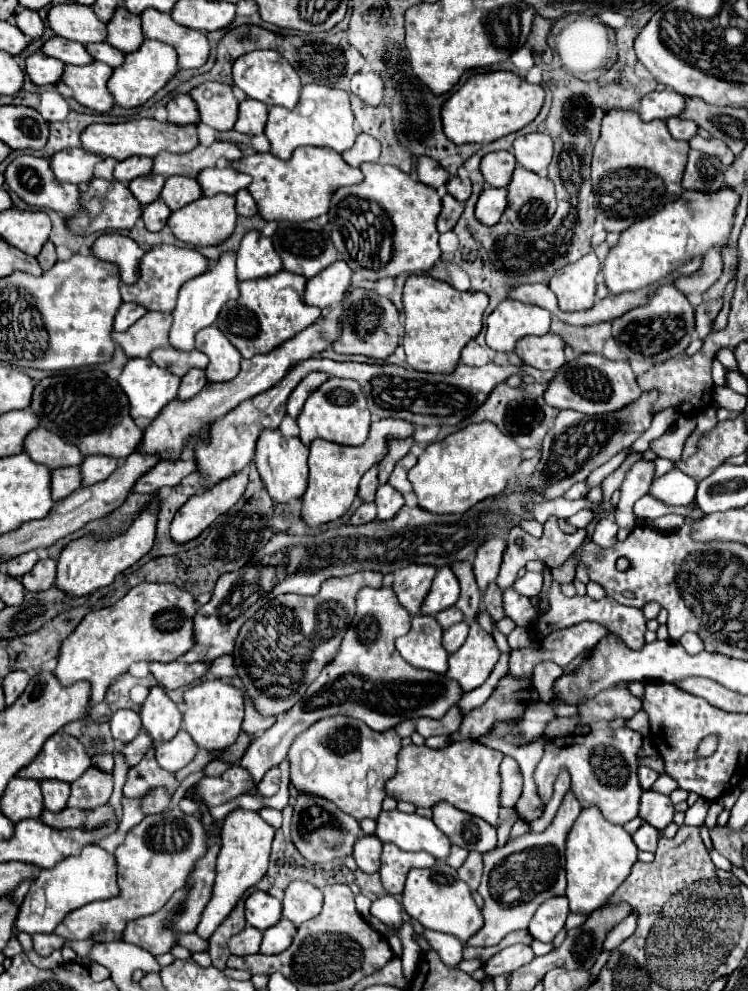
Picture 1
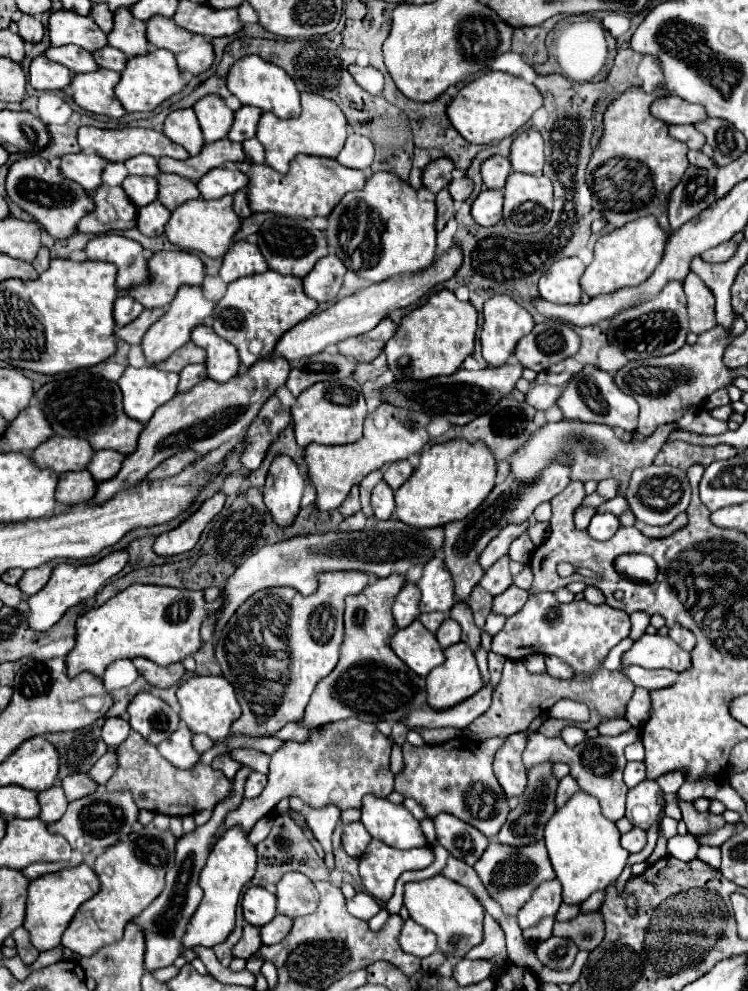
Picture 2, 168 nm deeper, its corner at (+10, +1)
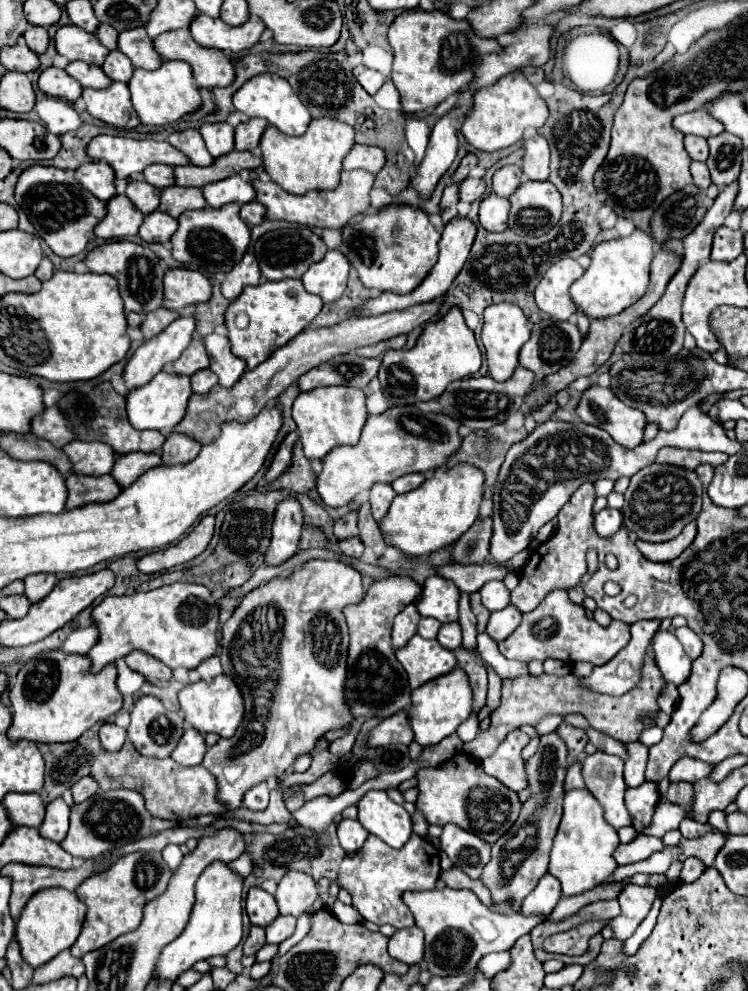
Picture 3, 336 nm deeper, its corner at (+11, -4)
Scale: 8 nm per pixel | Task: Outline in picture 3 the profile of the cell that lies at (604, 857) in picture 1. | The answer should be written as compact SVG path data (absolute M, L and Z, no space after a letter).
M588 789L568 791L564 795L564 815L554 837L548 865L548 873L562 883L562 895L574 897L602 885L618 867L616 859L612 857L618 843L616 829L604 821L602 807L592 793Z

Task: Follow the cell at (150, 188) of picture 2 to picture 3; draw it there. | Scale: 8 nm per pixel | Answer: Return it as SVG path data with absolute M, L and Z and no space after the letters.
M136 179L136 181L130 181L128 187L126 187L126 197L144 213L152 213L158 209L160 205L160 189L142 181L142 179Z

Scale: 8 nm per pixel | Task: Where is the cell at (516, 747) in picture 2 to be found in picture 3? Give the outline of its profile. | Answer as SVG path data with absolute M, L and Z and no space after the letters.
M520 729L510 731L508 737L500 743L500 747L482 761L482 767L488 775L496 777L502 785L506 785L516 793L520 793L528 785L524 773L524 761L520 757L520 751L528 741L530 737Z

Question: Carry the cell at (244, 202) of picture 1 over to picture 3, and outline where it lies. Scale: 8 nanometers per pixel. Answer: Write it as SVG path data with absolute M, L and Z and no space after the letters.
M250 201L248 205L242 205L240 217L248 227L254 227L254 225L260 225L264 221L264 211L266 211L264 205L260 205L258 201Z

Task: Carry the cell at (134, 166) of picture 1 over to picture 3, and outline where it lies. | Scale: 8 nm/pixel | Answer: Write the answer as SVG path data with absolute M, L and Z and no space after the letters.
M150 165L148 169L144 169L144 181L148 181L150 185L164 189L174 185L174 175L172 175L172 167L168 165Z

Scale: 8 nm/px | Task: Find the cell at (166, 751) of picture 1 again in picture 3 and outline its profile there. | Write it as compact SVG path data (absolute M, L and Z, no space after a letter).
M186 729L170 757L172 757L176 763L180 763L180 765L194 767L194 765L200 765L200 763L202 763L204 753L206 753L204 737L202 737L196 729Z

